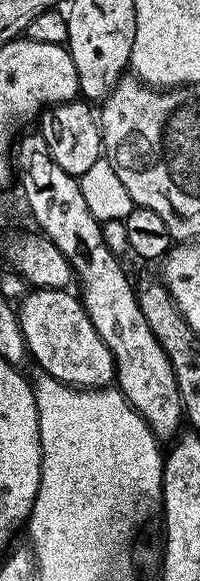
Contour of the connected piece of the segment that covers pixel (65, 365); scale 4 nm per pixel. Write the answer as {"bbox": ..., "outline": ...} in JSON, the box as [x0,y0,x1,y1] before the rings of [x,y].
{"bbox":[16,288,115,389],"outline":[[[31,288],[16,312],[29,356],[38,360],[41,372],[75,387],[104,389],[115,384],[112,351],[108,351],[104,339],[92,327],[86,308],[70,289]]]}

